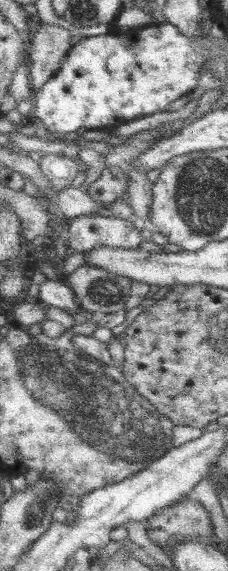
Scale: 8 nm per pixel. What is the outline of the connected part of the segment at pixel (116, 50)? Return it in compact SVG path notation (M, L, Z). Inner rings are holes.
M170 24L148 25L145 27L135 27L128 29L124 33L118 33L115 36L112 34L104 34L102 36L90 36L90 38L81 38L76 44L66 51L63 61L60 63L59 69L46 82L42 83L42 87L33 90L32 92L32 111L30 119L38 119L44 125L44 128L55 136L70 137L74 135L74 131L78 128L86 128L86 130L107 130L115 128L124 123L125 120L132 120L138 117L151 115L154 112L166 110L168 105L181 96L185 96L193 91L196 91L197 78L199 75L199 66L205 58L199 53L201 52L201 44L209 44L204 40L190 40L186 36L182 36L174 26Z

